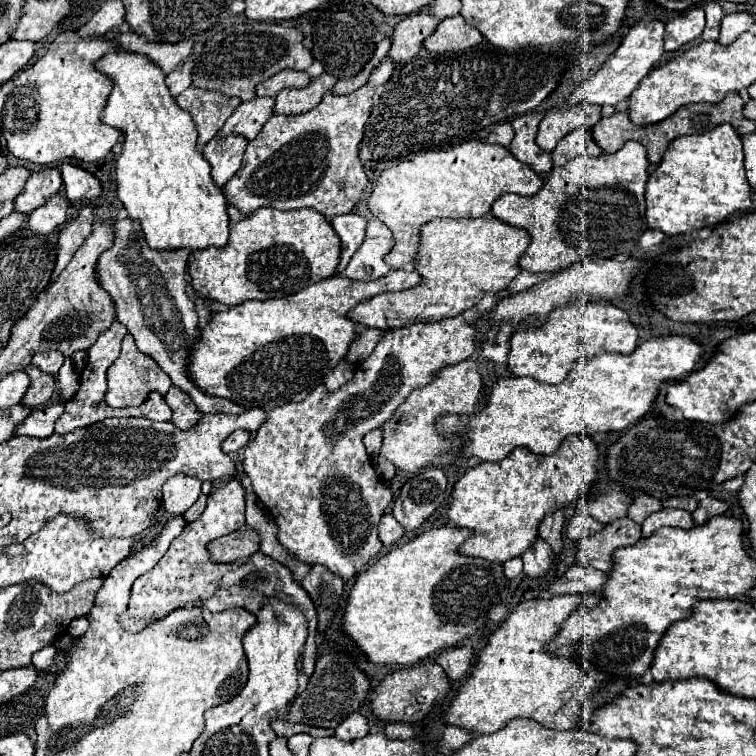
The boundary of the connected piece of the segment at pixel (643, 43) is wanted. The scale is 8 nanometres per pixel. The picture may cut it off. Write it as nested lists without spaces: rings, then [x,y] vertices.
[[[643,13],[641,19],[637,19],[633,25],[627,27],[627,35],[623,37],[623,41],[617,47],[617,51],[601,65],[601,69],[589,81],[585,81],[569,97],[567,103],[569,105],[577,105],[577,103],[597,103],[597,105],[605,105],[607,103],[607,105],[617,105],[619,101],[627,99],[635,91],[635,87],[639,85],[639,81],[665,55],[663,43],[665,43],[665,23],[659,21],[657,17],[649,15],[649,13]]]

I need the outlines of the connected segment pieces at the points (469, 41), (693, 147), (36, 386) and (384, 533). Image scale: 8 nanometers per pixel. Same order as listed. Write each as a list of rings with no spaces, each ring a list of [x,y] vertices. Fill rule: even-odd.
[[[455,15],[455,17],[443,19],[437,25],[435,33],[427,37],[423,47],[433,53],[451,53],[451,51],[457,53],[473,45],[479,45],[481,41],[483,41],[483,35],[471,25],[467,25],[461,15]]]
[[[727,123],[717,125],[713,131],[701,135],[689,135],[675,139],[665,151],[661,163],[651,171],[647,181],[647,225],[649,229],[661,229],[665,235],[693,233],[703,227],[713,227],[737,211],[751,207],[751,187],[747,185],[741,137]]]
[[[27,365],[25,373],[31,377],[31,385],[29,385],[29,389],[27,389],[27,393],[25,393],[21,403],[27,405],[27,407],[45,405],[51,399],[51,395],[55,393],[55,379],[53,379],[53,375],[43,373],[35,365]]]
[[[385,513],[379,521],[379,539],[385,547],[391,547],[393,543],[397,543],[403,537],[405,529],[397,523],[397,519],[391,513]]]

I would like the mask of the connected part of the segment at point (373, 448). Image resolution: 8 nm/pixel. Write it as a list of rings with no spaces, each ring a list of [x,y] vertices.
[[[373,429],[371,433],[365,435],[365,447],[367,447],[367,453],[369,455],[377,455],[379,453],[381,437],[383,437],[383,431],[381,429]]]

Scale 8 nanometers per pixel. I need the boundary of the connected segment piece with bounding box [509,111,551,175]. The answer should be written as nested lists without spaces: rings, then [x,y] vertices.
[[[533,111],[527,113],[523,117],[515,117],[511,121],[513,131],[515,131],[515,139],[511,143],[511,153],[521,161],[527,163],[533,171],[537,171],[539,175],[545,175],[551,171],[551,155],[541,151],[535,143],[537,137],[537,125],[543,119],[543,111]]]

